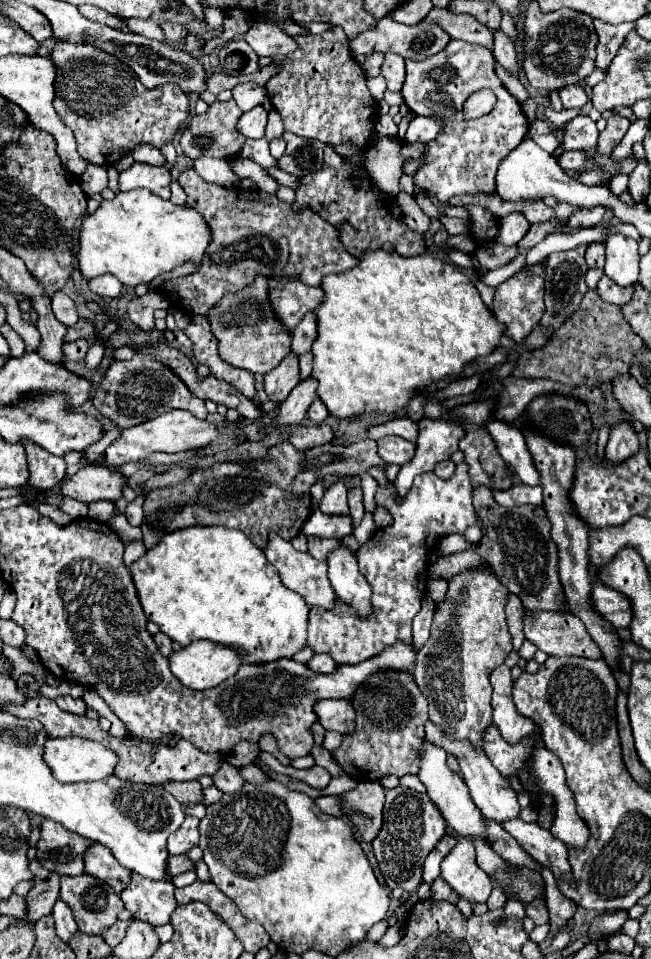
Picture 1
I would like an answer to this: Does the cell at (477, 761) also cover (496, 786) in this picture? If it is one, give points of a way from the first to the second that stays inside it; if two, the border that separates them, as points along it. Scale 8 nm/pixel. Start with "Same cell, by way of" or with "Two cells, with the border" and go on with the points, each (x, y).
Same cell, by way of (491, 782)

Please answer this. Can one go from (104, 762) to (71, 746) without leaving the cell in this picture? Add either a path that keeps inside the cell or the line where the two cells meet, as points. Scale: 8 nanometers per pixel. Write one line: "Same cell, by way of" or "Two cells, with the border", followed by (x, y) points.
Same cell, by way of (88, 753)

